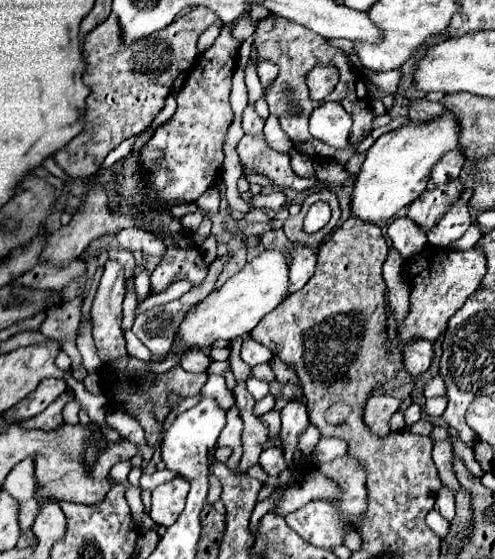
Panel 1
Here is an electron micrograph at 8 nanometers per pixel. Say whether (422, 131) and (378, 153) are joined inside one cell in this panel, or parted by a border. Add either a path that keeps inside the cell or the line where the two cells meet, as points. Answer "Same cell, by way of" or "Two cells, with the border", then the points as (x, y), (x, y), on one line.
Same cell, by way of (398, 156)

